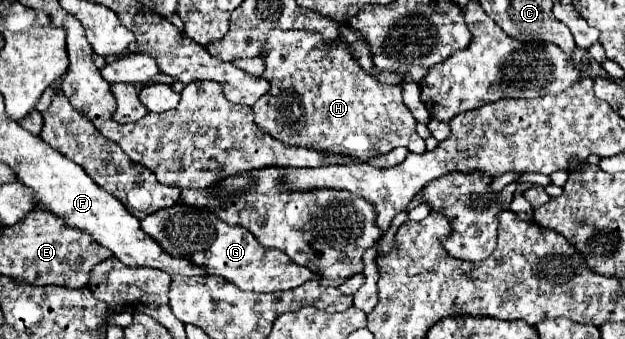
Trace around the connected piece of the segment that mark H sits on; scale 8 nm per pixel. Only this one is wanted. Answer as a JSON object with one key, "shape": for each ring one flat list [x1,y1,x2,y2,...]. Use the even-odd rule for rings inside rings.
{"shape":[[272,29,268,33,268,43,264,43,262,61,266,67,262,79,268,79,270,91,252,105,252,113,254,123,262,131,268,131,268,135,272,135,274,139,288,143,290,147,350,155,358,161,370,161,400,145,410,149,412,153,426,151,424,139,416,133,418,121,404,105,402,87,388,87,380,83,374,75,364,71,344,41,336,39,336,43,324,43,318,31,308,33]]}

